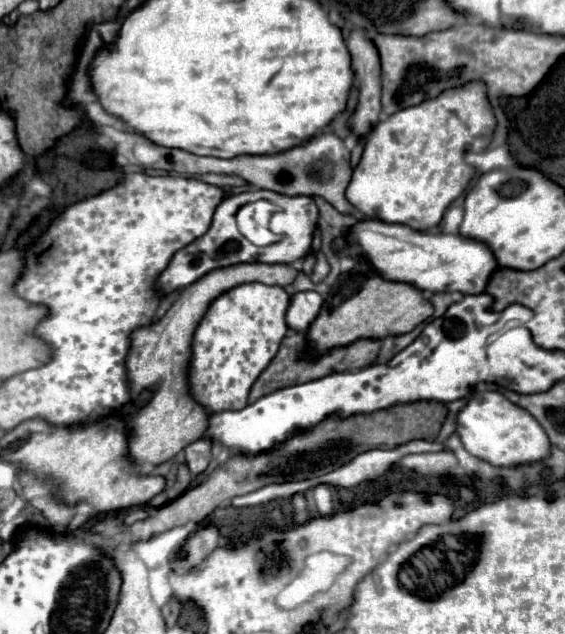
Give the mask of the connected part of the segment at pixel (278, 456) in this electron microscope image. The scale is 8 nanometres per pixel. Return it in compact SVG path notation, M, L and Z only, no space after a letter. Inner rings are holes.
M409 402L409 404L395 404L385 410L375 410L373 414L353 414L349 418L325 418L323 426L311 426L309 430L301 430L295 436L287 438L285 442L277 442L273 450L265 450L261 454L255 454L253 458L245 458L245 454L233 454L225 464L215 468L209 478L183 492L179 498L173 500L173 504L165 504L159 508L149 508L149 516L137 524L133 524L131 530L131 542L147 540L153 534L167 532L175 526L181 526L185 522L201 522L205 520L223 500L231 500L239 494L247 494L253 490L259 490L267 484L275 482L295 482L295 480L307 480L321 476L323 472L335 470L343 466L345 462L351 462L357 454L363 454L365 450L373 448L385 448L391 450L393 446L401 446L411 440L427 440L433 442L437 438L443 420L447 416L447 404L443 402ZM397 416L397 424L393 424Z

